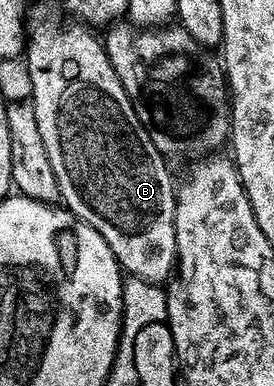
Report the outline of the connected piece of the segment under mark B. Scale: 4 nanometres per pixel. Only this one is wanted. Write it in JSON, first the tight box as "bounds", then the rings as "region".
{"bounds":[23,16,177,285],"region":[[[41,16],[27,28],[27,43],[23,61],[29,67],[29,88],[39,121],[39,135],[47,146],[55,182],[59,182],[60,199],[64,207],[75,213],[87,226],[103,234],[103,242],[111,246],[122,273],[164,285],[174,275],[177,263],[175,238],[175,180],[169,177],[170,165],[161,155],[147,130],[139,122],[127,98],[127,90],[119,82],[105,52],[105,45],[92,36],[90,29],[80,22],[64,24],[57,16]]]}

